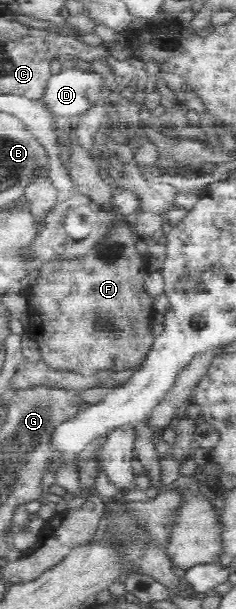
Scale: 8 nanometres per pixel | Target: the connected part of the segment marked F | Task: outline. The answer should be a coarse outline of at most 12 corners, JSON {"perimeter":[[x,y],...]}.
{"perimeter":[[129,220],[40,268],[29,331],[43,363],[122,371],[154,313]]}

